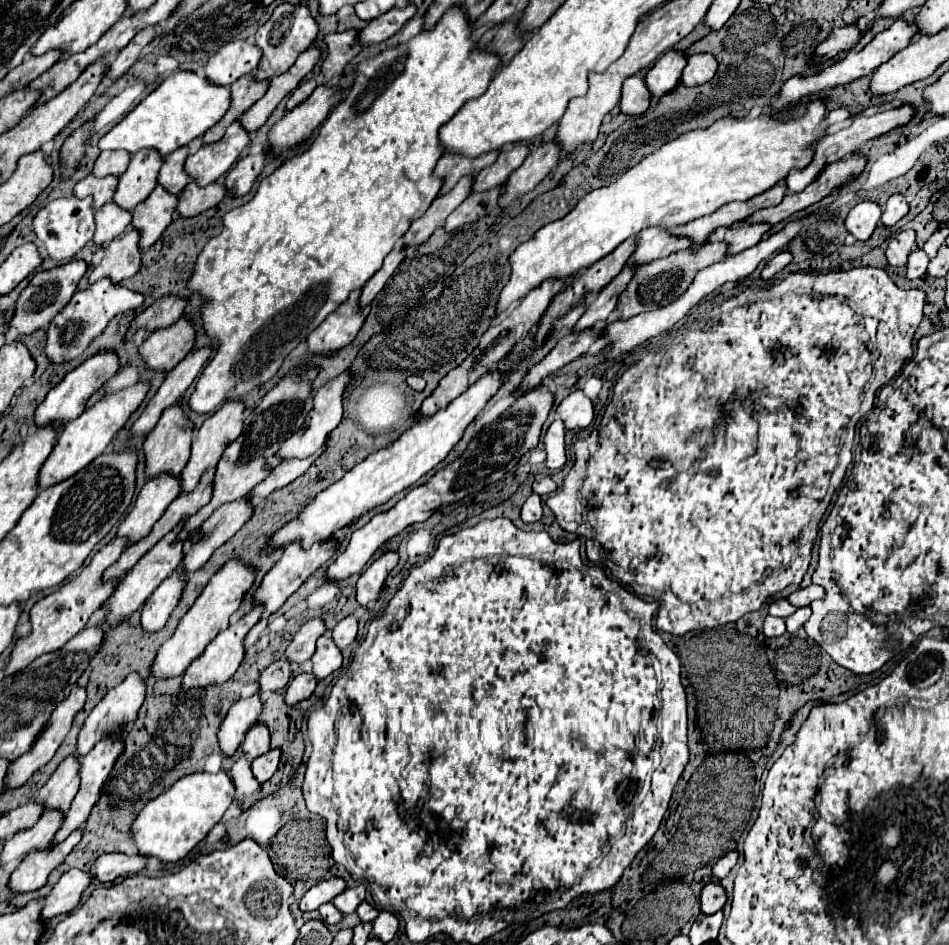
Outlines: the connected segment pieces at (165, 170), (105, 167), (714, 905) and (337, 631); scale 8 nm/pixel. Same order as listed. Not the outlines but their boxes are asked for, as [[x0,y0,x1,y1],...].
[[158,146,192,194],[92,150,132,176],[700,882,728,914],[332,616,358,650]]

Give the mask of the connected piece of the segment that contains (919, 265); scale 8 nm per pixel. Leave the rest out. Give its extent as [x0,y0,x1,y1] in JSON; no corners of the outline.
[906,250,930,278]

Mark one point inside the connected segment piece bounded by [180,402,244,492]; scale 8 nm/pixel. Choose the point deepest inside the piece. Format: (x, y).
(222, 427)

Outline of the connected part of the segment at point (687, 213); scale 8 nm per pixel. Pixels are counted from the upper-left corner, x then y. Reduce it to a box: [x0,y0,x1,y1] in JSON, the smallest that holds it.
[496,100,826,318]

